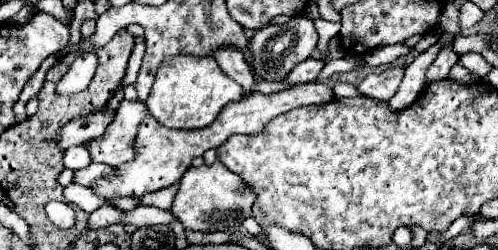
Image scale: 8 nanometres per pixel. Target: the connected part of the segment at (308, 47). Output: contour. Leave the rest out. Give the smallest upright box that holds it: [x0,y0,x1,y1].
[249,16,317,82]

